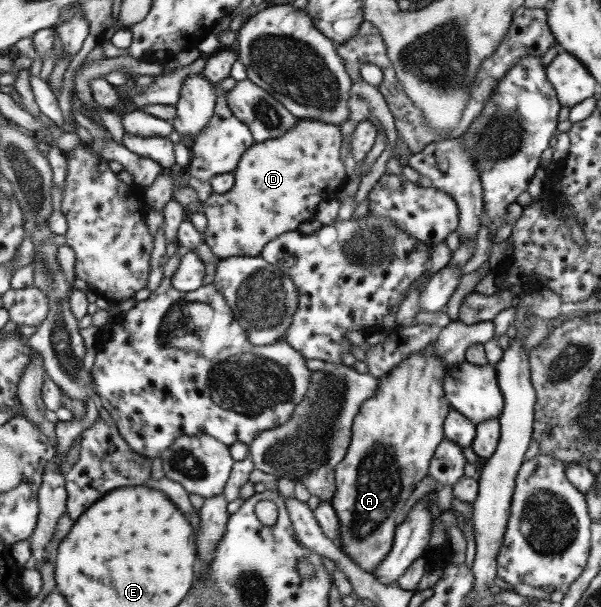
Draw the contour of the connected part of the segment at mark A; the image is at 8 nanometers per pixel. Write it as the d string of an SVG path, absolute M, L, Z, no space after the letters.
M433 343L427 344L427 348L419 350L411 354L409 358L403 359L395 368L390 370L390 373L386 376L386 380L378 386L378 392L375 393L374 397L371 397L369 401L365 402L362 406L361 412L355 417L354 420L354 436L351 441L351 450L347 451L346 457L338 464L336 469L336 495L332 500L332 505L335 507L337 514L340 518L340 535L342 540L340 540L339 546L345 554L349 555L349 558L353 562L357 562L361 568L366 571L375 571L377 568L386 561L387 556L394 549L394 542L396 537L397 528L397 516L407 512L407 502L409 498L413 496L415 488L419 486L419 482L428 476L427 474L427 464L430 464L429 460L432 460L434 454L433 450L438 448L439 440L444 438L444 434L441 434L441 424L445 424L445 418L450 410L450 403L445 397L445 376L446 376L446 366L443 364L442 359L433 352Z

